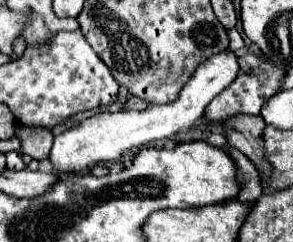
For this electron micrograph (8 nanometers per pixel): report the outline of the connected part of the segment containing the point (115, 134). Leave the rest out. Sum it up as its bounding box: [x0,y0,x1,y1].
[50,50,240,174]

